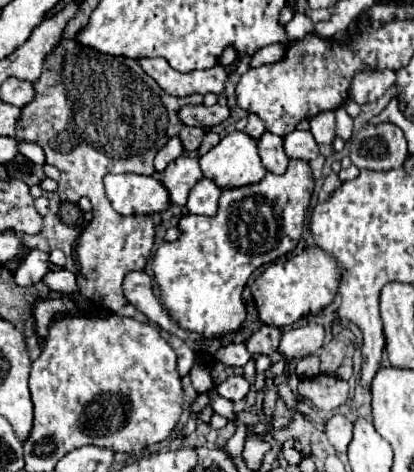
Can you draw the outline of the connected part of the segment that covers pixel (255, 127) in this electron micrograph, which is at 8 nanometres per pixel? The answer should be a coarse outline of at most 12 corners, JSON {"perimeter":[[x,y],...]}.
{"perimeter":[[248,113],[246,133],[260,139],[264,131],[262,119]]}

